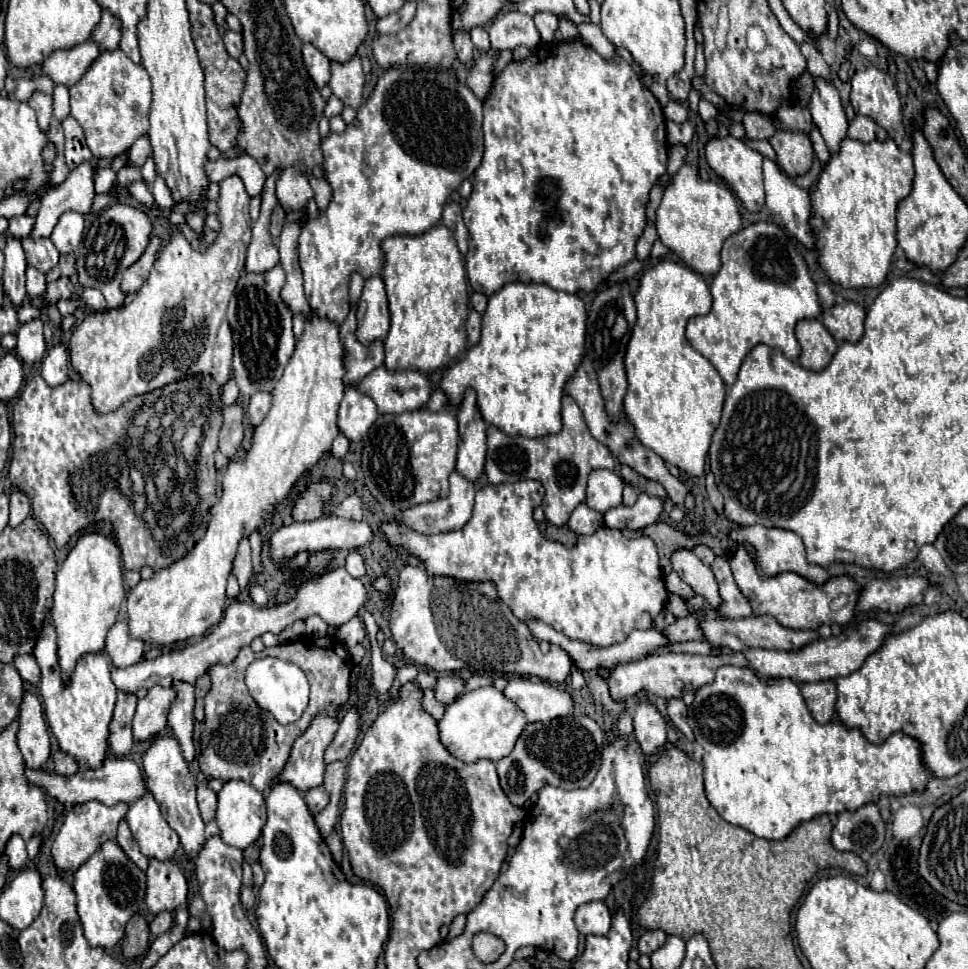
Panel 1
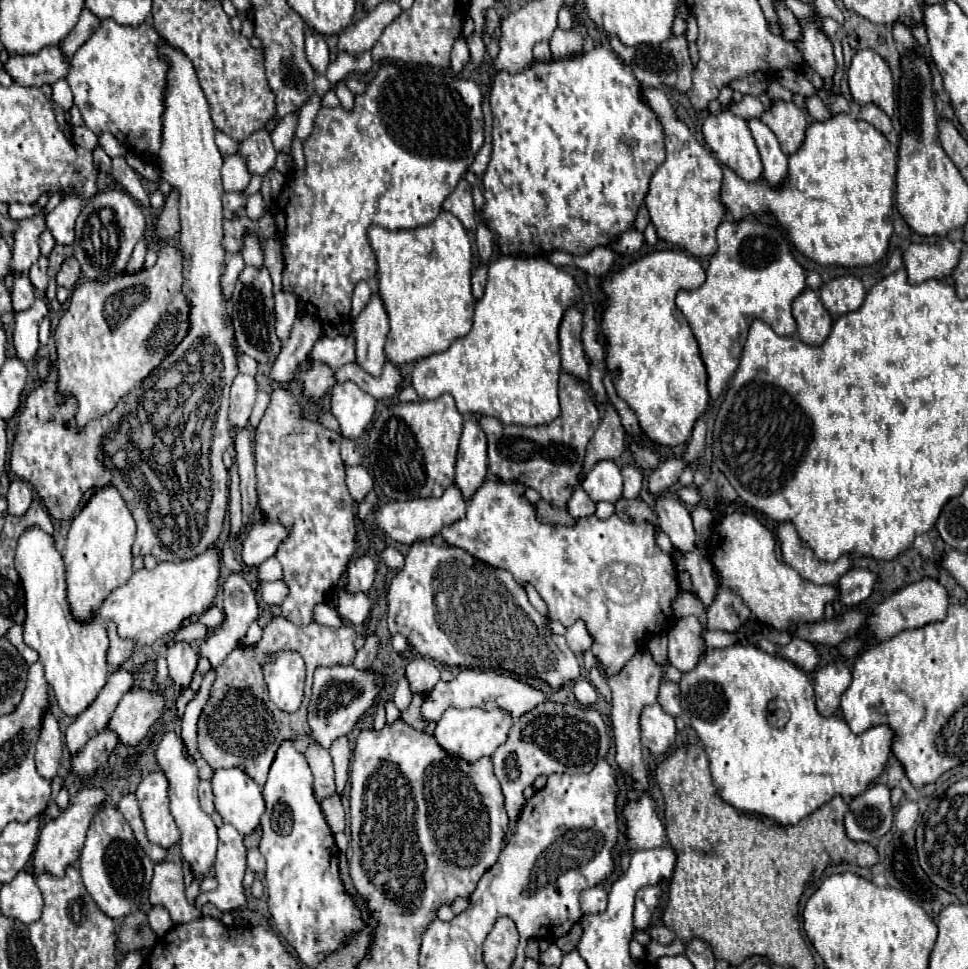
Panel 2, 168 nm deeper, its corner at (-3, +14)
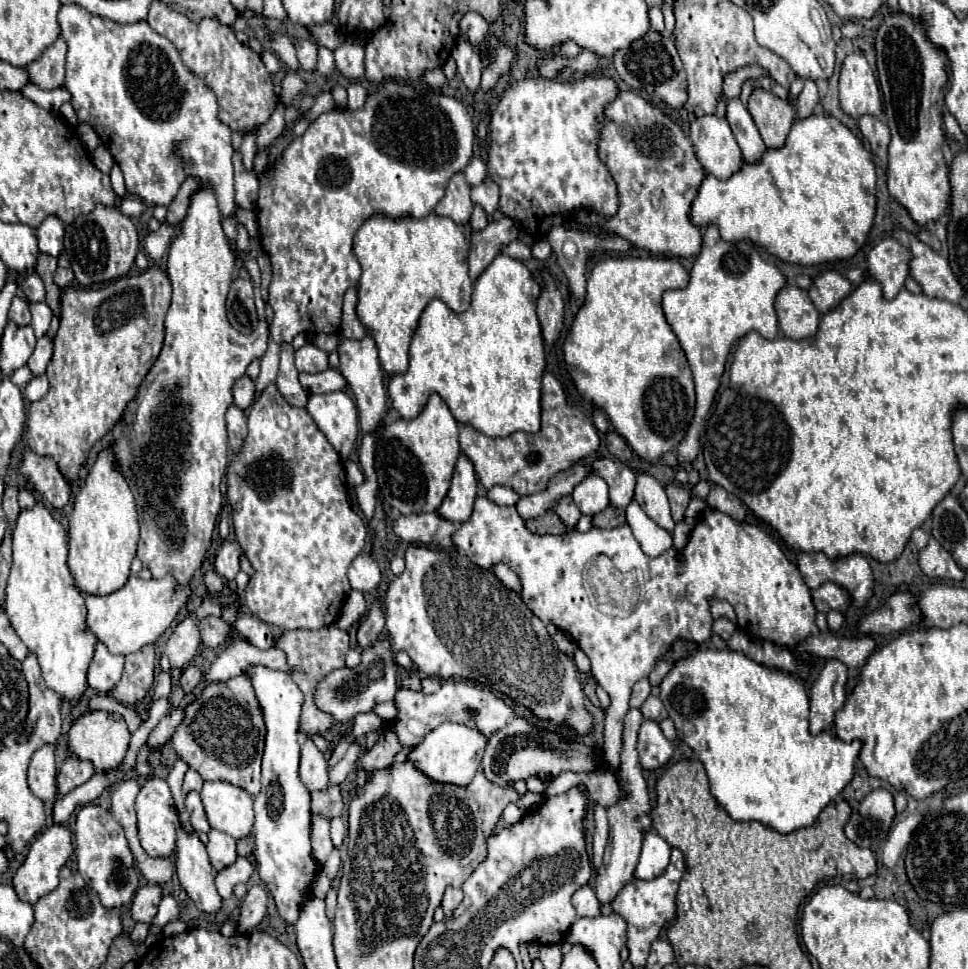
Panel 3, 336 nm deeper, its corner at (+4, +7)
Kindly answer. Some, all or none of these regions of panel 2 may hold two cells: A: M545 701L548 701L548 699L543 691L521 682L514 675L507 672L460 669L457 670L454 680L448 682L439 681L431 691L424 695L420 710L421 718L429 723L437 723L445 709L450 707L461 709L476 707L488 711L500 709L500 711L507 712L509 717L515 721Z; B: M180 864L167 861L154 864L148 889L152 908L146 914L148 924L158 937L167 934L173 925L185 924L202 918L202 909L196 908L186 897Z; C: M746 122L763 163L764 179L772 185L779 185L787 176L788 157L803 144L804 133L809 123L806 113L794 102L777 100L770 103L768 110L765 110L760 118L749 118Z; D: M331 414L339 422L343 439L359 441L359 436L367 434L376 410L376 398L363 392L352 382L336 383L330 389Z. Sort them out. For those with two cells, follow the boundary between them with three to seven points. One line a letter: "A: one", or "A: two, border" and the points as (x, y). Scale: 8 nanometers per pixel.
A: one
B: two, border (152, 906), (161, 905), (168, 912), (174, 924)
C: two, border (759, 119), (774, 133), (781, 150), (788, 156)
D: one

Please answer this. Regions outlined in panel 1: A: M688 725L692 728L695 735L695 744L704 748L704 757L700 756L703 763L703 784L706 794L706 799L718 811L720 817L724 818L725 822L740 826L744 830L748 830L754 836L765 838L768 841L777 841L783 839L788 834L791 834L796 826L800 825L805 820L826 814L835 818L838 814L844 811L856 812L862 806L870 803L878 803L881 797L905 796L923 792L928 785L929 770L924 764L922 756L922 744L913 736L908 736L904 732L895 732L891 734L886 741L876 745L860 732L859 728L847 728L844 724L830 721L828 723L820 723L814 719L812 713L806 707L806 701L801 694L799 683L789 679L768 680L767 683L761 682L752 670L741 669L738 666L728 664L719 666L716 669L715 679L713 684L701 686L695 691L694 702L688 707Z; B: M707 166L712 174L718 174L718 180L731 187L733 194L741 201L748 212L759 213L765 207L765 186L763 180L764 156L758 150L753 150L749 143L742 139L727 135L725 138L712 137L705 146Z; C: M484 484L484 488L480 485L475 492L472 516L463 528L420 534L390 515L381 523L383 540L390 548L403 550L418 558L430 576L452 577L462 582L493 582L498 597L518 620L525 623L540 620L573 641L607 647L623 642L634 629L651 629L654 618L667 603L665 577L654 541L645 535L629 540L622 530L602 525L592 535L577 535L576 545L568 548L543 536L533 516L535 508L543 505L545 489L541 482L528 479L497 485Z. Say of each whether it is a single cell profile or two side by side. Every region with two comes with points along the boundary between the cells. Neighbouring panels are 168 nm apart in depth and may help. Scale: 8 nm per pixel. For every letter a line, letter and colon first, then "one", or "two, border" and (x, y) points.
A: one
B: one
C: one

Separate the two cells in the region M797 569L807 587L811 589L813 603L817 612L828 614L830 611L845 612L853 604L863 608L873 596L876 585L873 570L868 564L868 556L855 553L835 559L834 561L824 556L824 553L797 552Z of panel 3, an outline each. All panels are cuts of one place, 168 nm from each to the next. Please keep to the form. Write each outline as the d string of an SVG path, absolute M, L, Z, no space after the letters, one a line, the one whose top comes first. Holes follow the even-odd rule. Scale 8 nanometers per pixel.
M797 552L797 569L800 572L800 576L807 587L811 590L818 589L825 582L836 583L840 585L845 591L848 591L851 598L851 604L858 608L863 608L865 604L873 596L873 588L876 585L873 577L873 570L868 564L868 556L855 553L835 559L834 561L824 556L824 553L805 553Z
M825 582L821 587L811 590L811 592L817 612L828 614L830 611L838 611L844 613L851 605L848 591L836 583Z

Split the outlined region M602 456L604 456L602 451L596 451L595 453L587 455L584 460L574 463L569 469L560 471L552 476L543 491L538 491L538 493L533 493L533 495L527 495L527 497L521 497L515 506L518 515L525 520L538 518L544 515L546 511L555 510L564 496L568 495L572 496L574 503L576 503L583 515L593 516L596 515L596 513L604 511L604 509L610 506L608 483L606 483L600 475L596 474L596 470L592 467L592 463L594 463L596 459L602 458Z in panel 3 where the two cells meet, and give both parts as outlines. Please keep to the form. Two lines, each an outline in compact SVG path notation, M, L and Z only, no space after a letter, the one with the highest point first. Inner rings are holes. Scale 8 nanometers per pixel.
M602 451L587 455L584 460L574 463L569 469L560 471L552 476L543 491L527 495L527 497L521 497L515 506L518 515L522 519L528 520L538 518L544 515L546 511L555 510L564 496L572 495L576 485L582 483L591 473L596 473L592 463L596 459L602 458L602 456L604 456Z
M596 473L576 485L572 498L583 515L596 515L610 506L608 483Z

